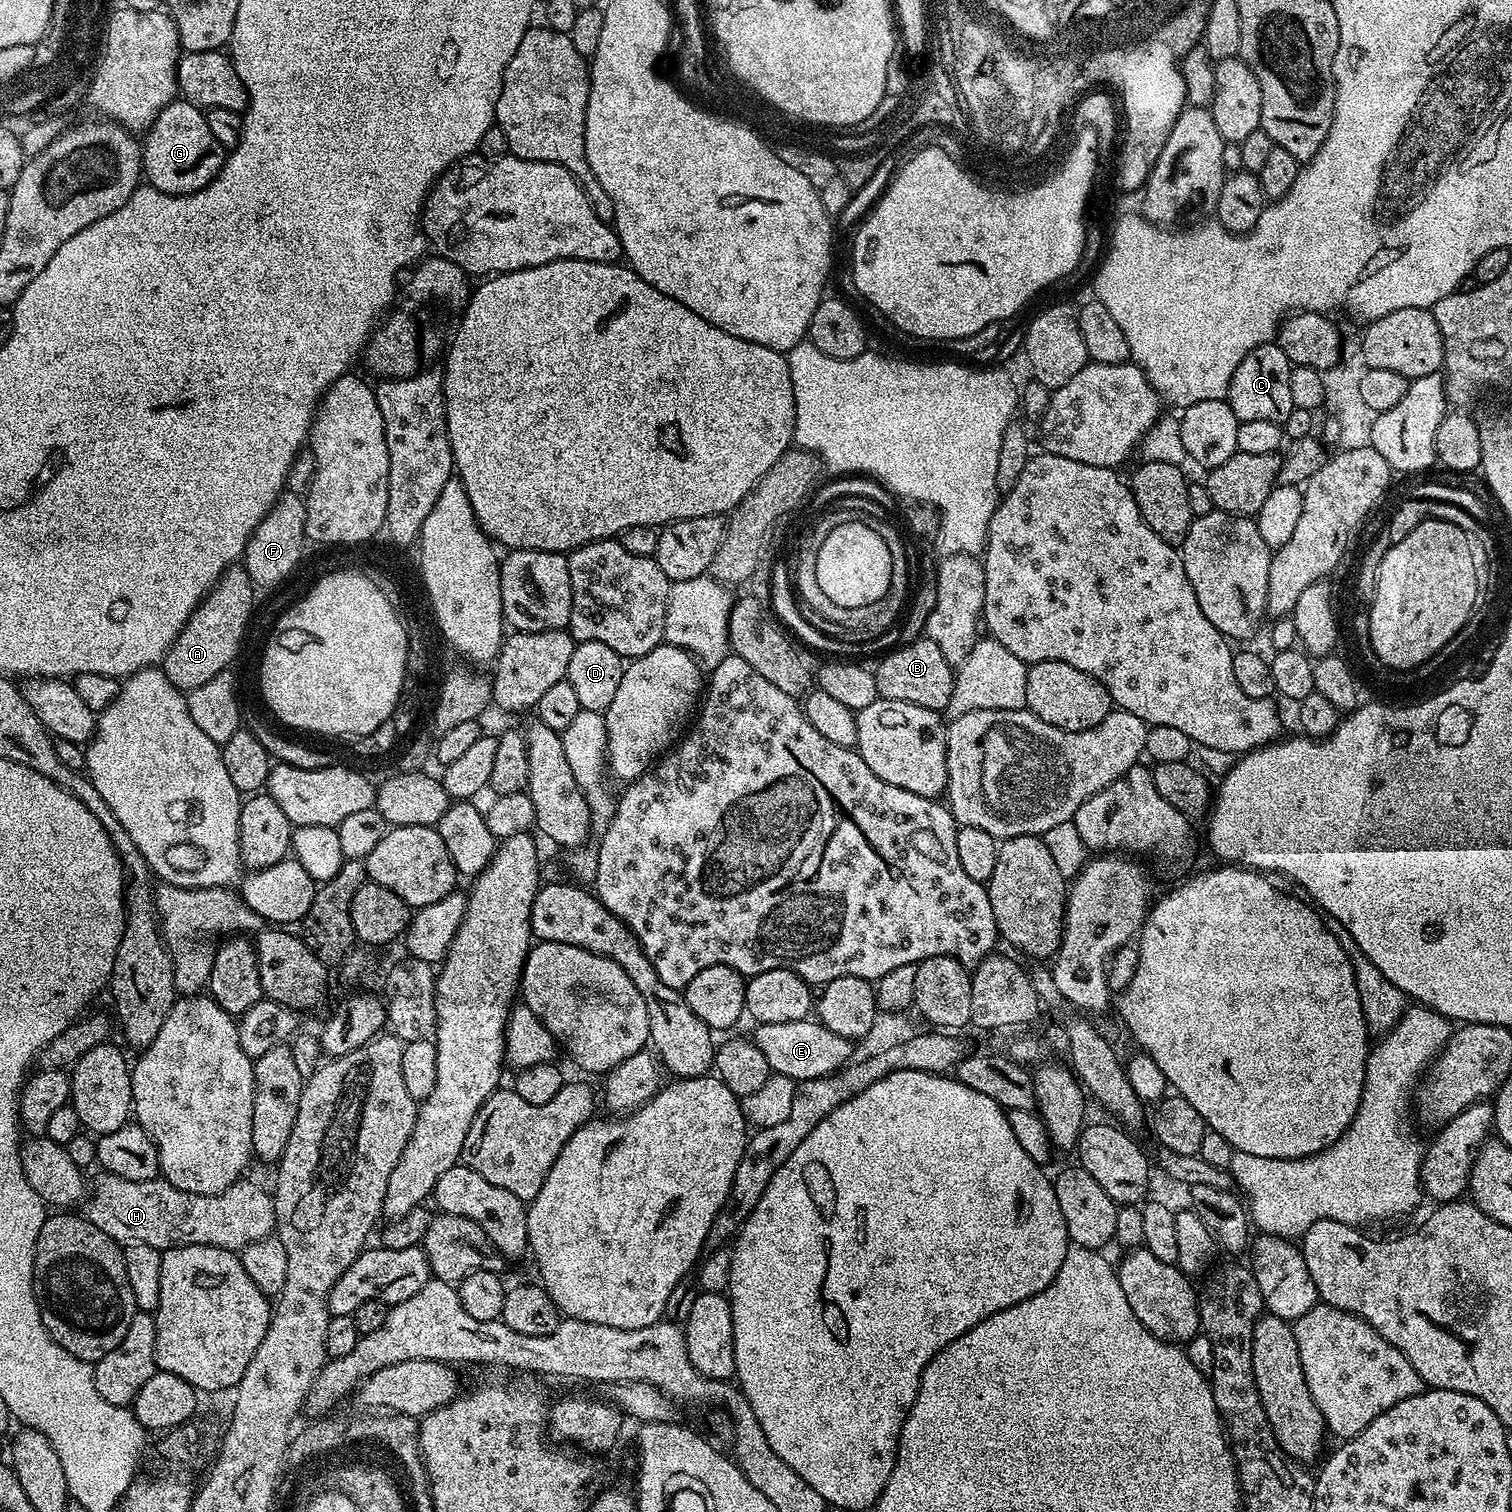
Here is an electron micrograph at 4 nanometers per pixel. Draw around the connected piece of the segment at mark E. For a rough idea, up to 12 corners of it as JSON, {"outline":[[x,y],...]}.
{"outline":[[816,1018],[756,1024],[773,1073],[828,1076],[853,1041]]}

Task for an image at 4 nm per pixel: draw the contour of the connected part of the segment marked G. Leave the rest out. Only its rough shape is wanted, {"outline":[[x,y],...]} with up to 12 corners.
{"outline":[[175,98],[141,147],[149,187],[185,196],[220,172],[226,150],[204,112]]}

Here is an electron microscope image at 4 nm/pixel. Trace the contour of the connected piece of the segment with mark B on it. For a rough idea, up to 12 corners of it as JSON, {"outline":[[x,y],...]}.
{"outline":[[938,642],[900,644],[874,671],[879,699],[939,713],[954,665]]}

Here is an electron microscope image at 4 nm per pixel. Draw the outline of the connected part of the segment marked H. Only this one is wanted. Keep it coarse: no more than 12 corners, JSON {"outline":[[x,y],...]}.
{"outline":[[100,1174],[85,1220],[121,1246],[239,1250],[273,1235],[248,1178],[190,1194]]}

